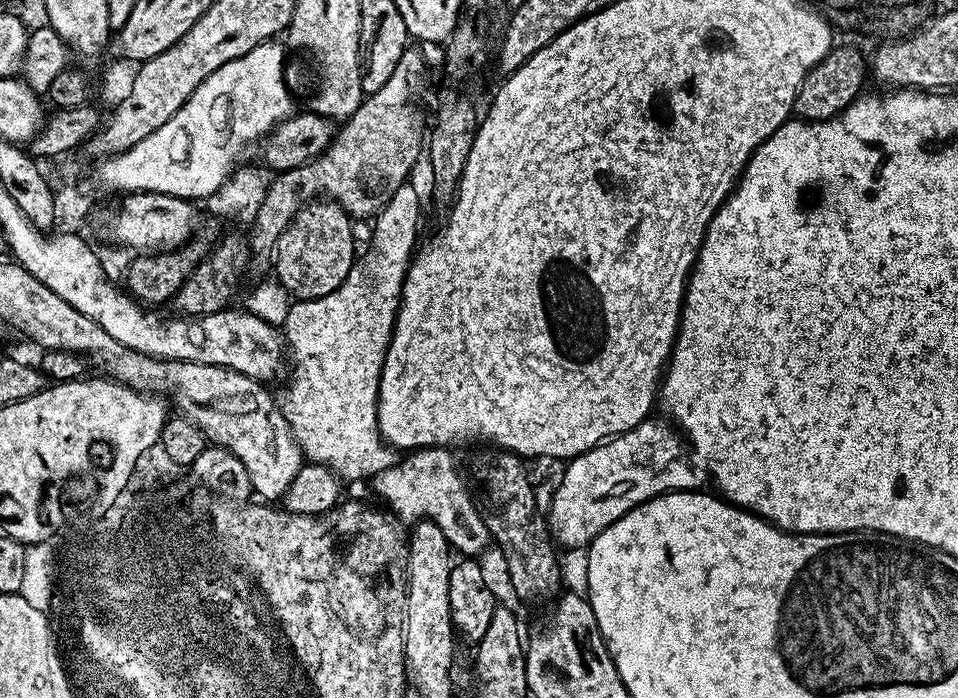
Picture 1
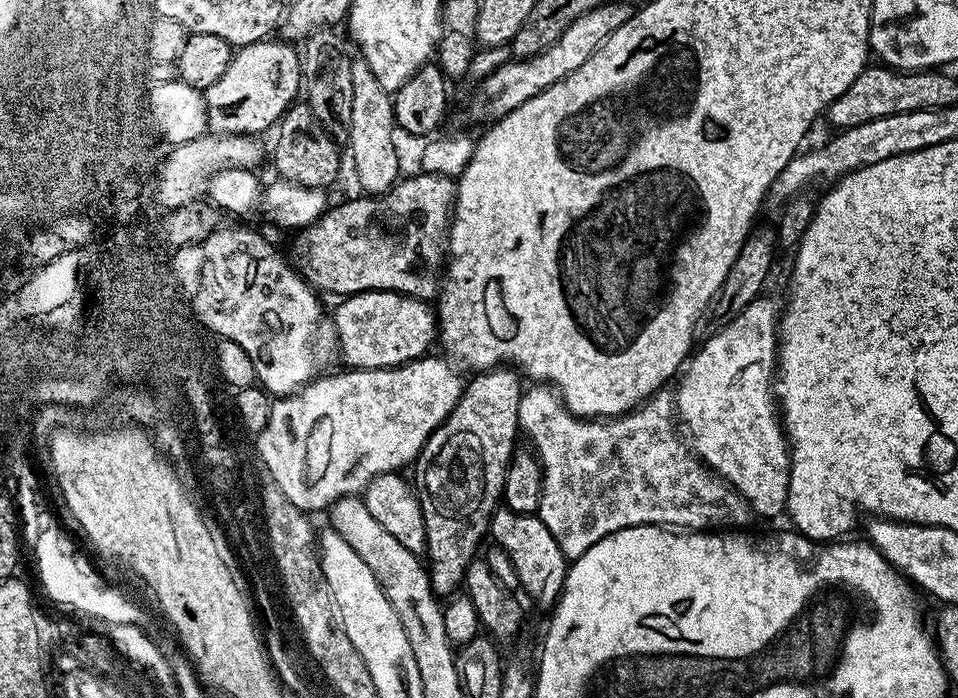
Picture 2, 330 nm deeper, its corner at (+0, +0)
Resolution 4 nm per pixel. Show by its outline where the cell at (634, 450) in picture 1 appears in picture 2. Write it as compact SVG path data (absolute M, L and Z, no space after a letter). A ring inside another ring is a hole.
M764 299L750 302L742 314L720 326L701 346L700 352L699 348L693 351L679 377L680 385L674 388L675 415L690 440L692 435L695 455L731 488L742 493L757 517L776 516L787 509L792 465L788 437L782 427L774 391L774 373L778 367L778 321L782 312L774 301Z

